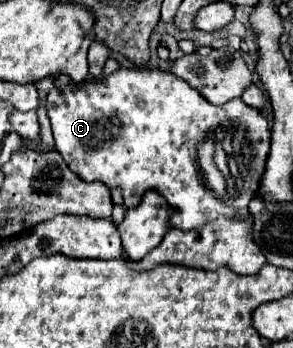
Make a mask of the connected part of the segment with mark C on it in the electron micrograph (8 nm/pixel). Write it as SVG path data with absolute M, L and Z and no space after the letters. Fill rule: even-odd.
M117 69L115 73L89 83L77 91L69 87L53 87L47 95L47 115L53 129L55 149L67 161L69 169L83 181L101 181L109 189L119 187L125 207L137 207L143 193L157 191L167 199L173 209L169 225L181 231L199 231L211 219L223 217L245 217L249 215L247 205L259 189L259 179L265 171L269 155L271 129L265 115L259 109L251 109L241 99L231 99L225 105L207 103L201 93L191 89L183 79L173 77L169 71L157 69ZM207 133L215 133L229 157L229 179L227 195L215 197L207 187L201 187L201 169L197 165L197 145L207 139Z

